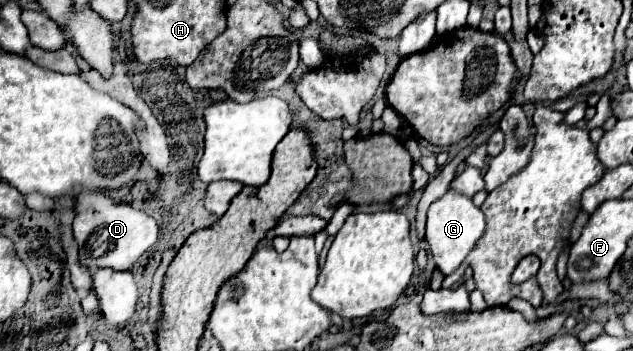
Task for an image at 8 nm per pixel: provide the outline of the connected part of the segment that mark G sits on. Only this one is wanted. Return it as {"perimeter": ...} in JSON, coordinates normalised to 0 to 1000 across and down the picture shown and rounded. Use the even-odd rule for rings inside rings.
{"perimeter":[[[708,538],[705,556],[698,556],[679,584],[673,630],[673,692],[689,761],[701,783],[714,778],[742,721],[746,698],[752,698],[752,687],[761,675],[765,647],[768,647],[765,607],[746,578],[746,567],[733,561],[730,550],[720,550],[717,538]]]}

